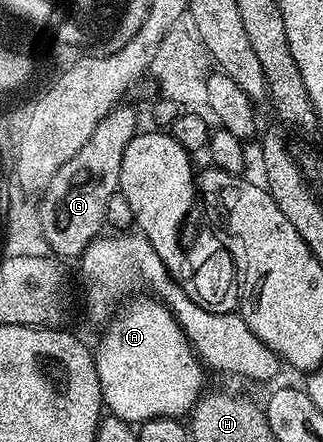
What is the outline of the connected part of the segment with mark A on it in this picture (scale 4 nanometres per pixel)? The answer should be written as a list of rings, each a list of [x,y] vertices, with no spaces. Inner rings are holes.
[[[152,296],[131,297],[103,330],[100,343],[94,346],[94,357],[104,406],[111,417],[133,424],[152,418],[180,418],[200,401],[205,367],[163,302]]]

